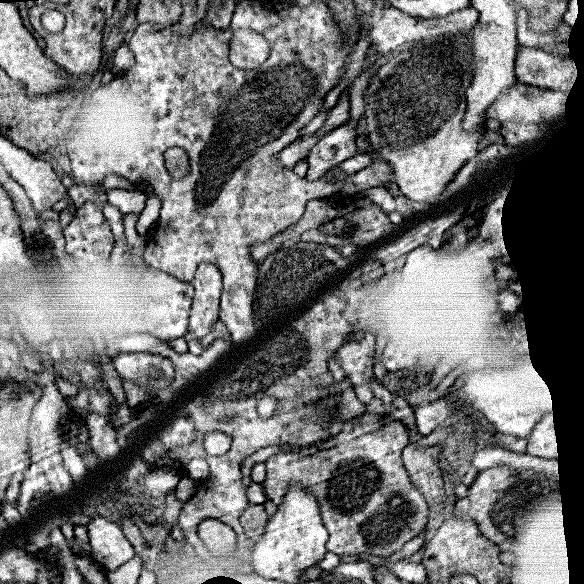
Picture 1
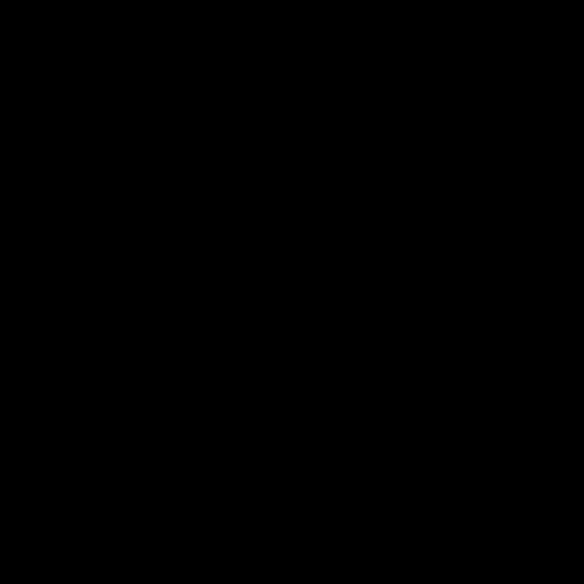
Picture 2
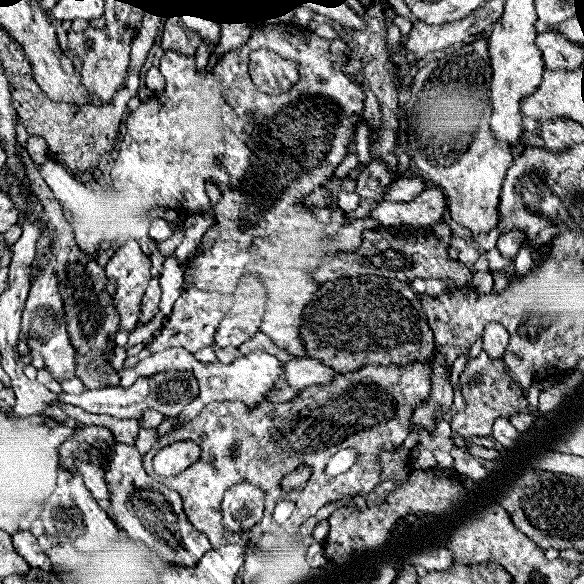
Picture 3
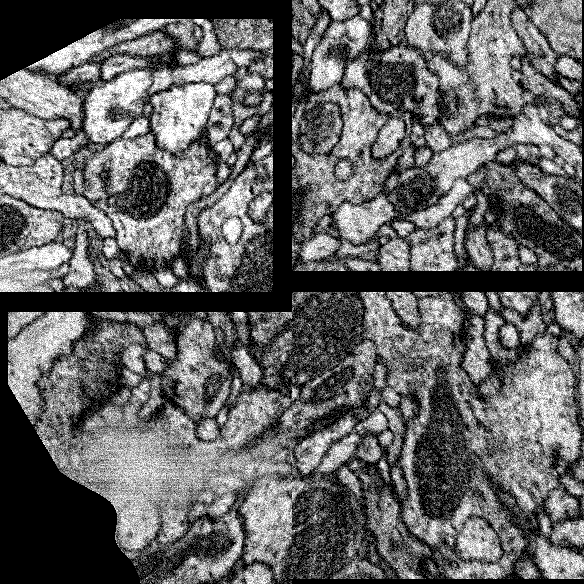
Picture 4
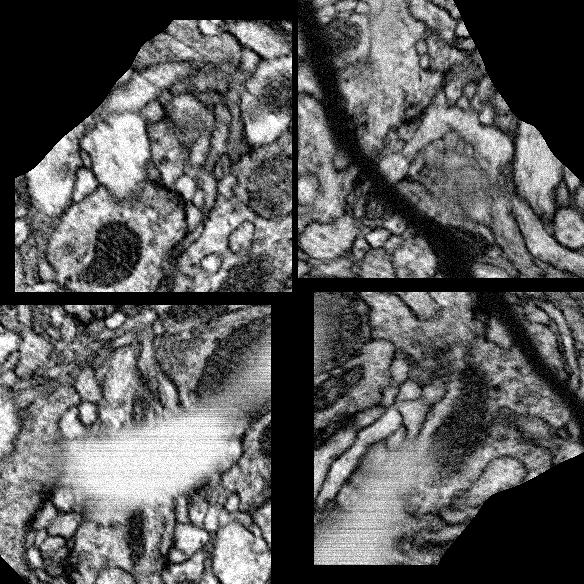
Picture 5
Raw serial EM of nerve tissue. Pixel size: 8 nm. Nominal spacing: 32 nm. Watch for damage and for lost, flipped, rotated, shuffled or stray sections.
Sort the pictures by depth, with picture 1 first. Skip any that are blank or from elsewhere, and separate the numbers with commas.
1, 3, 4, 5

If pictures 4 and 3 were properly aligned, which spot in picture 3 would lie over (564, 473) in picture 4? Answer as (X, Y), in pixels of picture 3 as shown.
(160, 96)

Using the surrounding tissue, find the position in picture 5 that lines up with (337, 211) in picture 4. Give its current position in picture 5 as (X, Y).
(304, 235)

